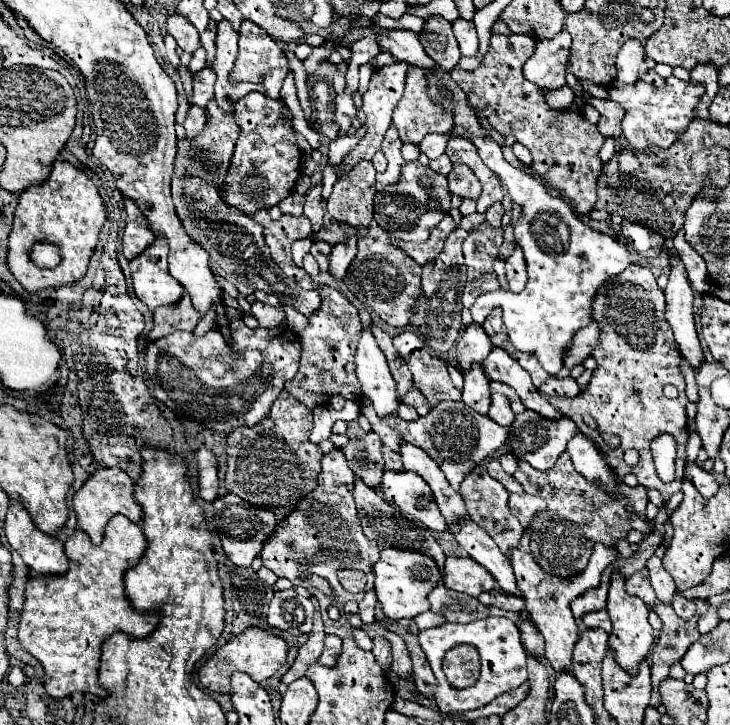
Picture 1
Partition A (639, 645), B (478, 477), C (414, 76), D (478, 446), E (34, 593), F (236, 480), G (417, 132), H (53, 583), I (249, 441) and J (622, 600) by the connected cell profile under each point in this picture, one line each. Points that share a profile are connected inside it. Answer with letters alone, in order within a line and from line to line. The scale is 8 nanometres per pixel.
A J
B
C G
D
E H
F I

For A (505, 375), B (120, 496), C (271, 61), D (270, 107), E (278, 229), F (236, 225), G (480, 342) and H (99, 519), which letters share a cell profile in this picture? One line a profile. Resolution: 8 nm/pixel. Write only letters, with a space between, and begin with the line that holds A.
A
B H
C
D
E
F
G

